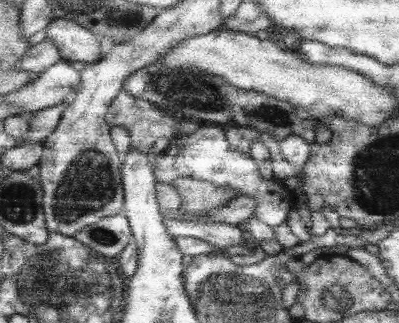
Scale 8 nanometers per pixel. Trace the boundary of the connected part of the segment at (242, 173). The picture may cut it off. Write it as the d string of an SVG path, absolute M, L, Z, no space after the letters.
M205 125L193 133L183 134L170 143L163 153L156 155L153 166L156 180L170 184L174 178L185 177L198 181L212 182L235 189L240 196L249 195L256 202L254 217L271 228L286 222L289 211L295 207L294 190L281 186L278 179L263 179L259 166L249 154L241 154L229 144L225 128L217 125Z

